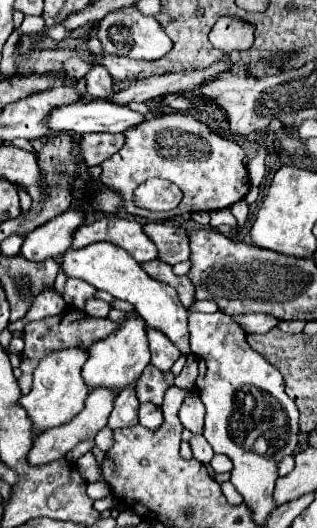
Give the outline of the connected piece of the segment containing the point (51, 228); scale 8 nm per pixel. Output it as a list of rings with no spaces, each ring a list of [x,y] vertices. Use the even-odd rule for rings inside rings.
[[[69,208],[59,218],[53,218],[47,224],[33,230],[25,238],[19,252],[23,258],[27,258],[31,262],[43,262],[47,258],[59,258],[69,250],[71,234],[81,224],[83,224],[81,210]]]

